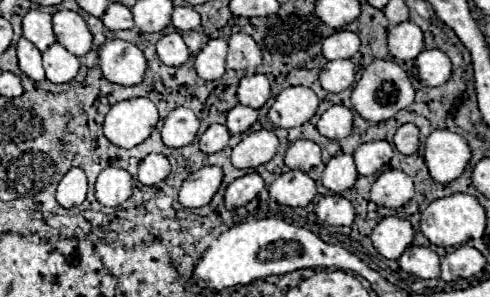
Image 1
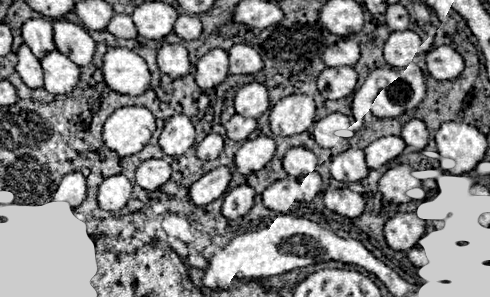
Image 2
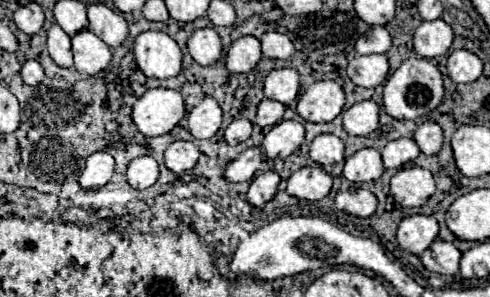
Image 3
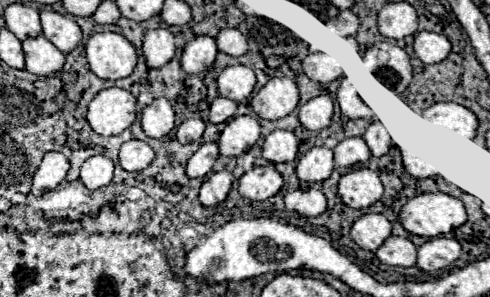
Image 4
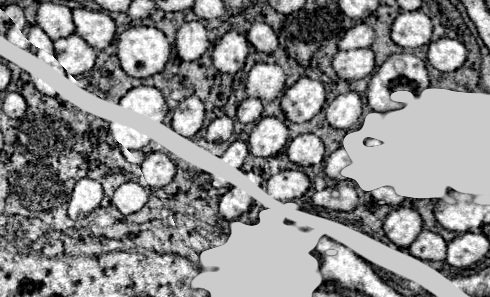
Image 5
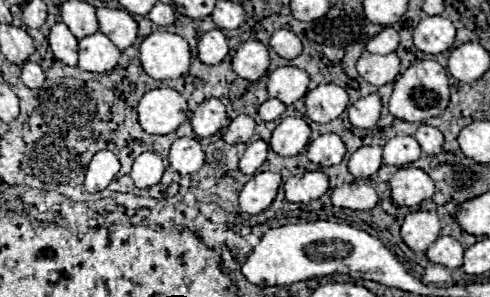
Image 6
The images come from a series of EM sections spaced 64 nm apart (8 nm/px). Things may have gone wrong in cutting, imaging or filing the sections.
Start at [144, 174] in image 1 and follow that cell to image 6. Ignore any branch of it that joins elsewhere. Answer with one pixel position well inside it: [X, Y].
[187, 157]

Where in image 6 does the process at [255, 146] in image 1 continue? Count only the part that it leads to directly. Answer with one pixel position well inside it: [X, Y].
[293, 134]

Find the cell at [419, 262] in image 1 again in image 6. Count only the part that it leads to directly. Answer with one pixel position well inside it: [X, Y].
[446, 251]

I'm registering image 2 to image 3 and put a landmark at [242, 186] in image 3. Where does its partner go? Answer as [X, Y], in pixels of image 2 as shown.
[218, 202]

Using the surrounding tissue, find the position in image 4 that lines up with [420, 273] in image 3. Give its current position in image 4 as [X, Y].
[374, 268]

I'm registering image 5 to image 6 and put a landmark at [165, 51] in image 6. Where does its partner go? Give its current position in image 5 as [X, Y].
[148, 48]

